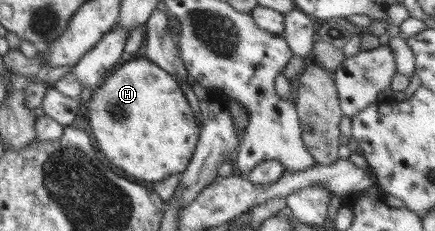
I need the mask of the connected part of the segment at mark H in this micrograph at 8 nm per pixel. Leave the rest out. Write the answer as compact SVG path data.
M146 56L125 57L86 104L100 151L128 176L155 183L186 170L201 127L175 77Z

